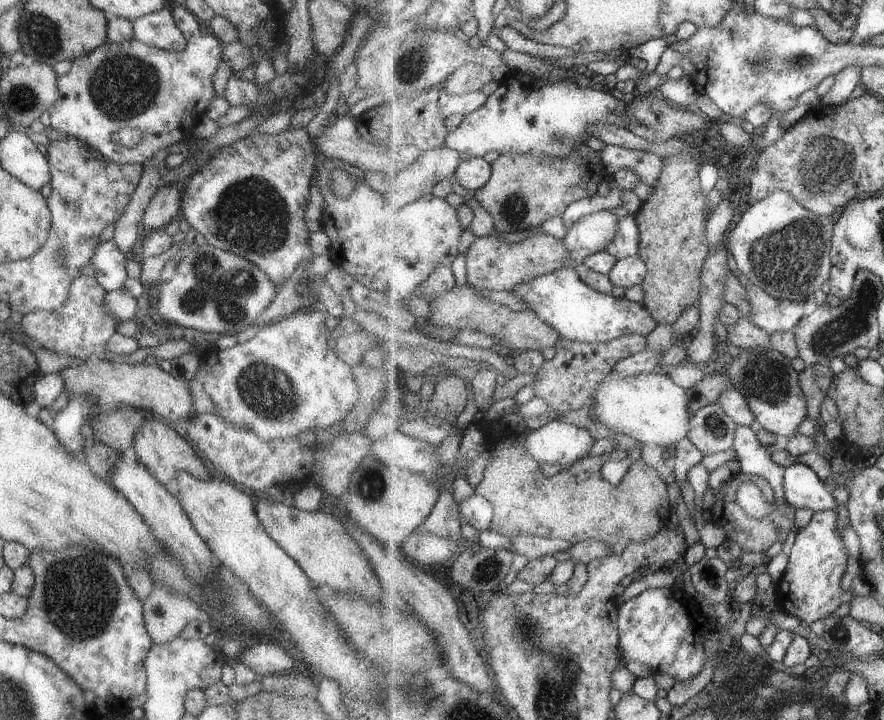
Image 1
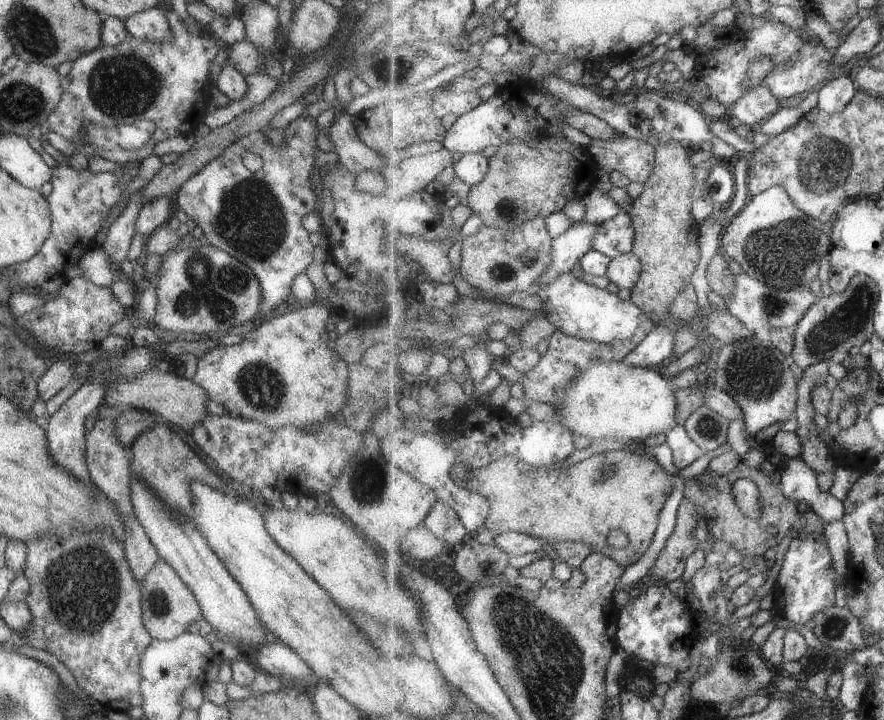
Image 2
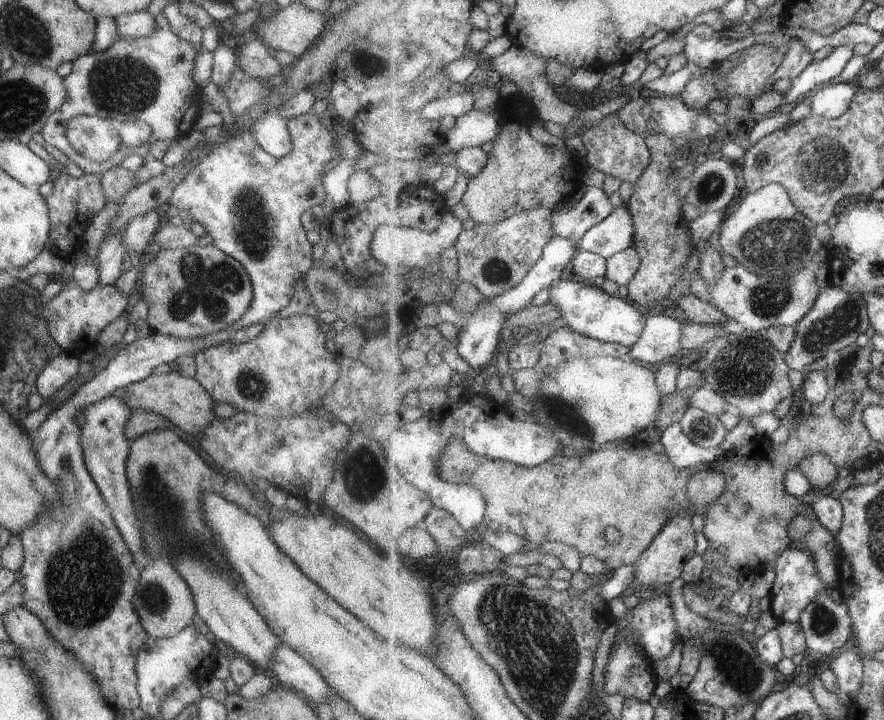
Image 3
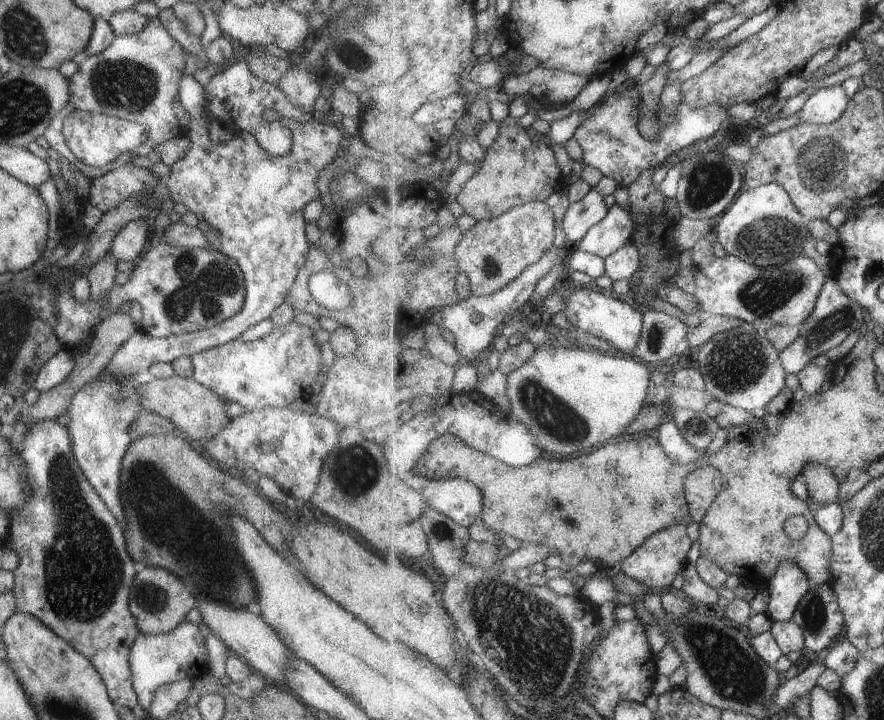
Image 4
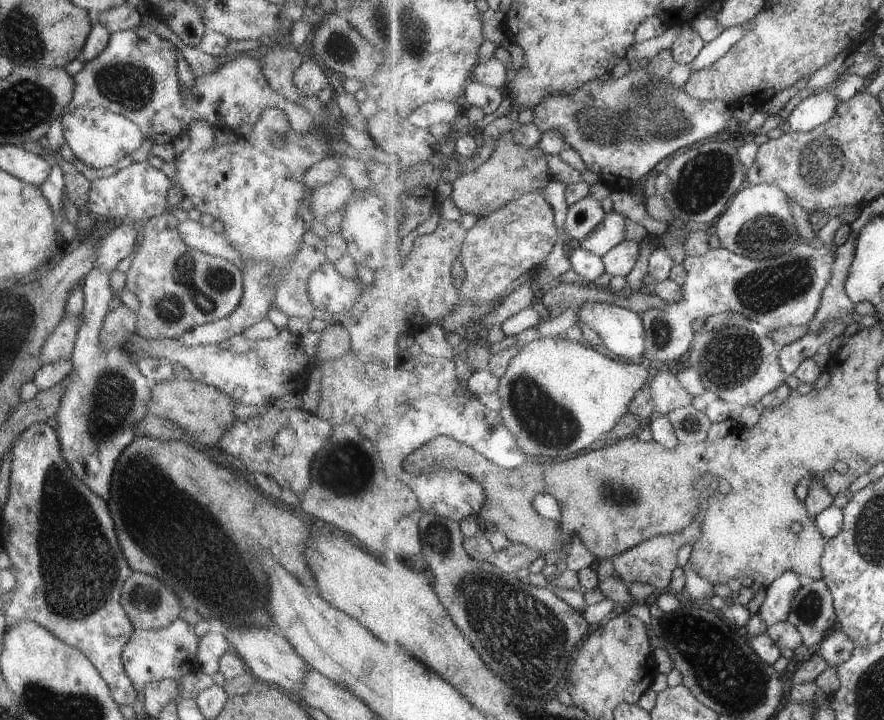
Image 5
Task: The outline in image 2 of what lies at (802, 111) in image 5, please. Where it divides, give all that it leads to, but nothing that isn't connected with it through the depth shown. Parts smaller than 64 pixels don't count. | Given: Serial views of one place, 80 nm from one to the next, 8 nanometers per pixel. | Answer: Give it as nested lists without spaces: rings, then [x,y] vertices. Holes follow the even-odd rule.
[[[853,74],[839,75],[818,90],[817,108],[825,110],[829,114],[837,114],[847,108],[849,102],[857,95],[858,90]]]

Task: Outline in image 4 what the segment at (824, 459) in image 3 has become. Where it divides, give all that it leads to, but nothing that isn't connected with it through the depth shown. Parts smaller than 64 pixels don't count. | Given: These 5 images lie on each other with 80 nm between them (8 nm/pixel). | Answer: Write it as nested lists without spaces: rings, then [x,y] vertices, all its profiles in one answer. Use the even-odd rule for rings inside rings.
[[[807,464],[802,476],[808,485],[808,501],[814,515],[817,508],[837,503],[841,482],[837,480],[837,476],[833,474],[831,468],[827,468],[823,464]]]

